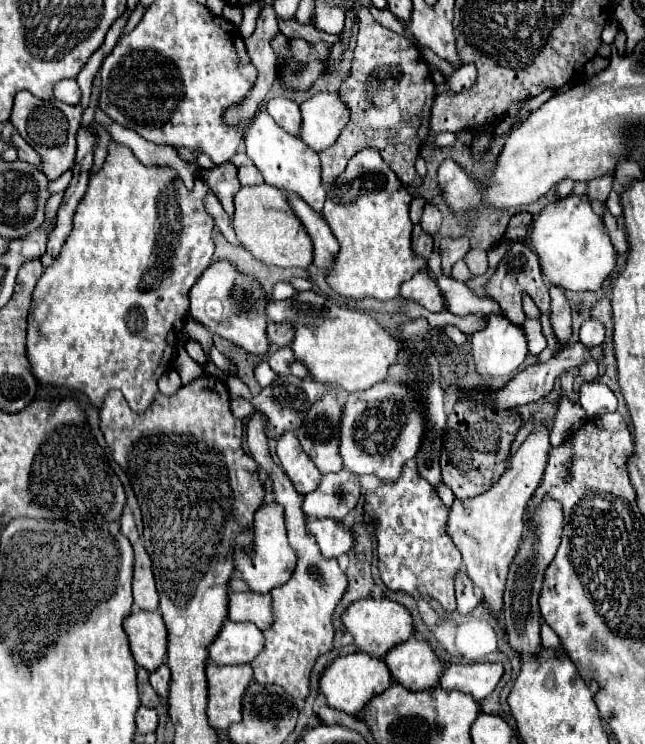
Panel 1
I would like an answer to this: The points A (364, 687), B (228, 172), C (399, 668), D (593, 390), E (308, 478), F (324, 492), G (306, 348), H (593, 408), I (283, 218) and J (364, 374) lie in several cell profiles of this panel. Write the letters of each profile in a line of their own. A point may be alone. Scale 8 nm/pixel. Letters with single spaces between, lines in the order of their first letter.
A
B
C
D H
E
F
G J
I

